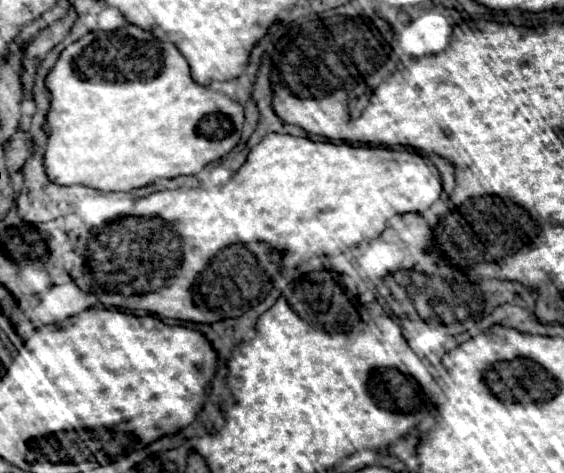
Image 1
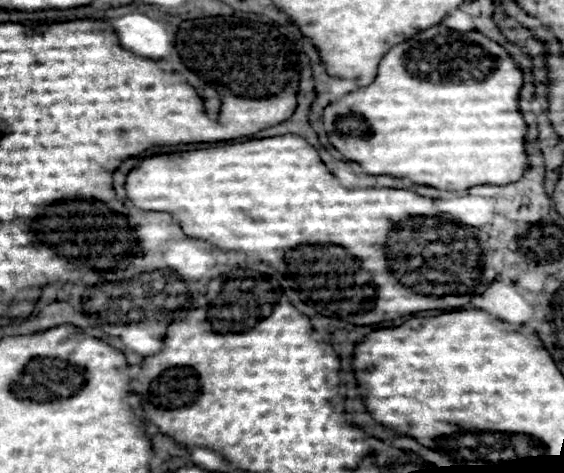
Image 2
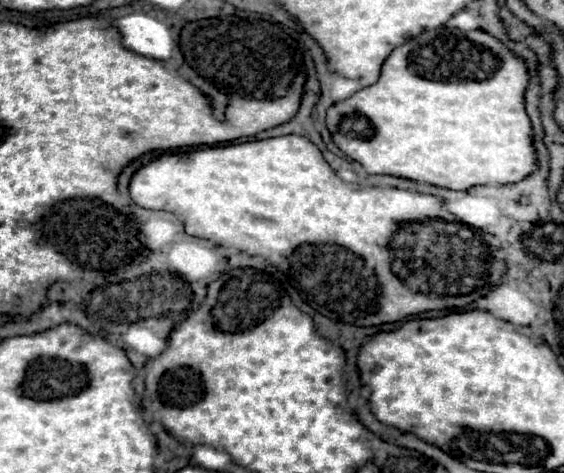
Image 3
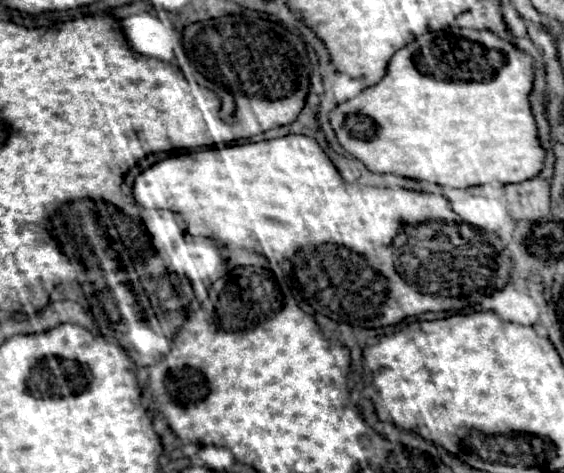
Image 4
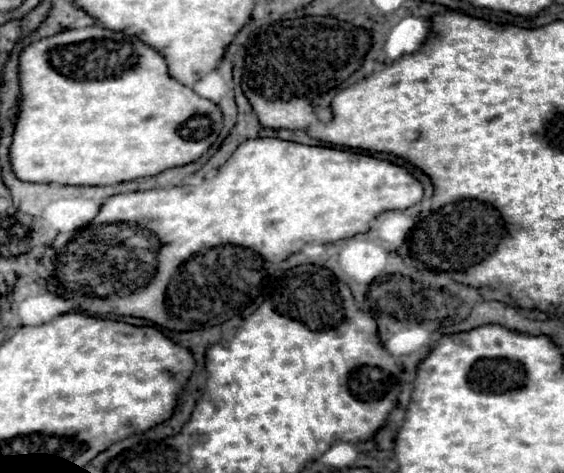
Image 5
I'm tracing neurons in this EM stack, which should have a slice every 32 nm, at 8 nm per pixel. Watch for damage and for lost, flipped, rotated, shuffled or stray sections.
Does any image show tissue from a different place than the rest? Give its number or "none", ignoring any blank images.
none

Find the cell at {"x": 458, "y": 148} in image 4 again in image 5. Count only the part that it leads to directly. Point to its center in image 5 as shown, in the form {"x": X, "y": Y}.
{"x": 97, "y": 108}

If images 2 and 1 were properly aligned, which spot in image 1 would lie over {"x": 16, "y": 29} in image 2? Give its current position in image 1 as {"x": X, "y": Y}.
{"x": 547, "y": 29}

